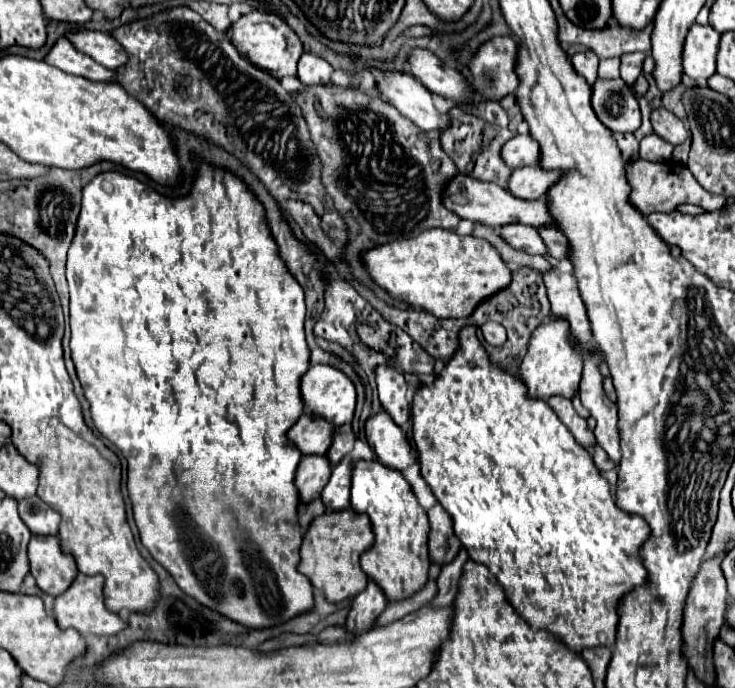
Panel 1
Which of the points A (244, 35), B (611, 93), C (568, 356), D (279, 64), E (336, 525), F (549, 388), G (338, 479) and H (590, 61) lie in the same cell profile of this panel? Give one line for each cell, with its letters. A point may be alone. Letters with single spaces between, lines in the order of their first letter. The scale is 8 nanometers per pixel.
A D
B
C F
E
G
H

